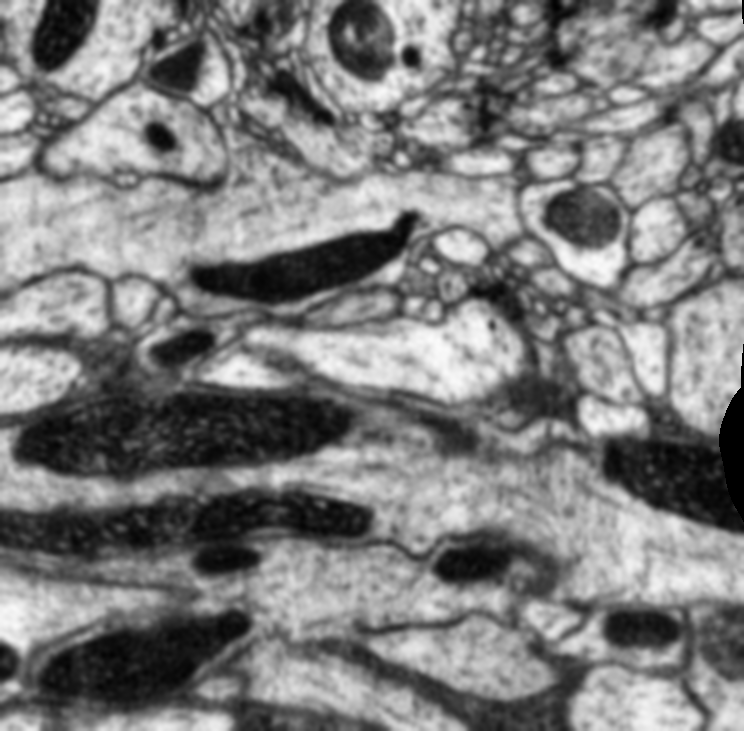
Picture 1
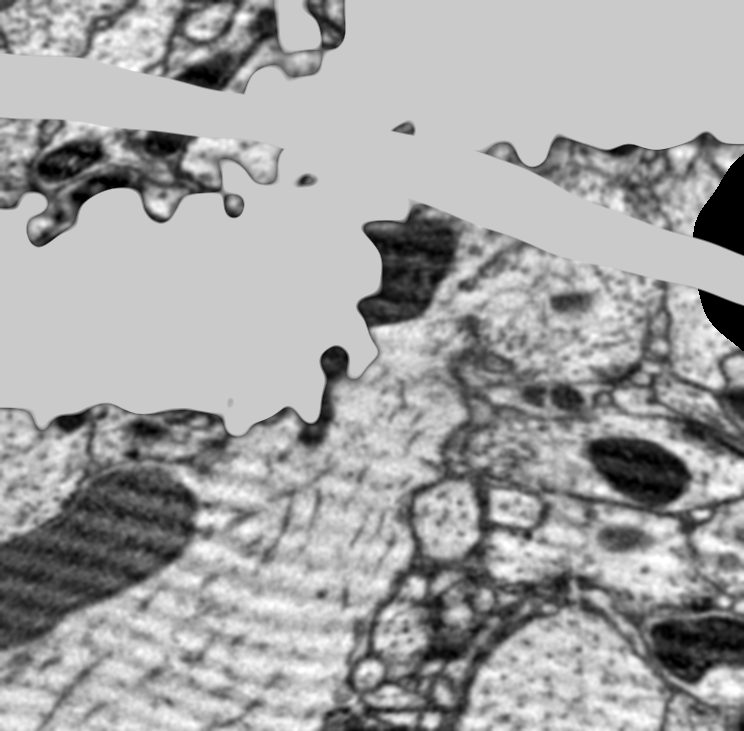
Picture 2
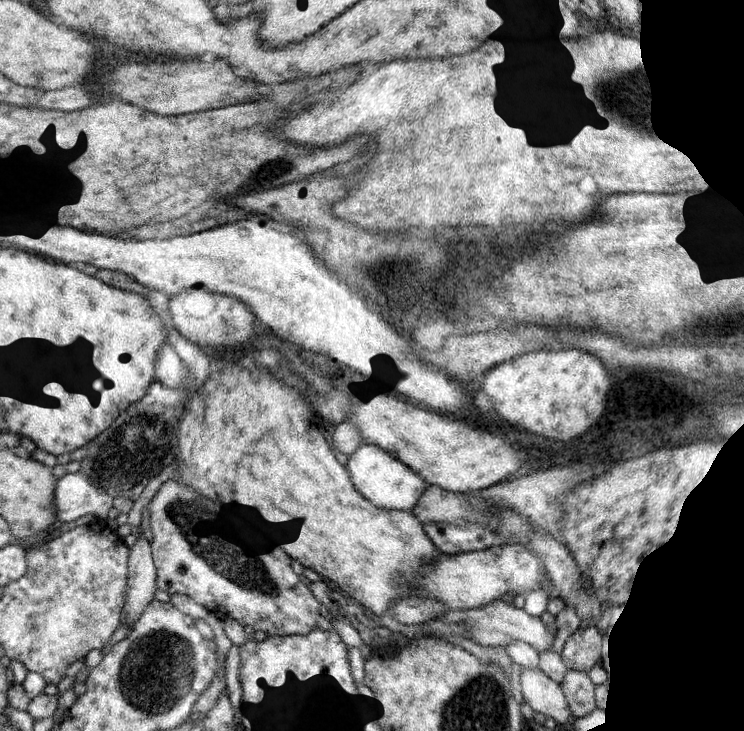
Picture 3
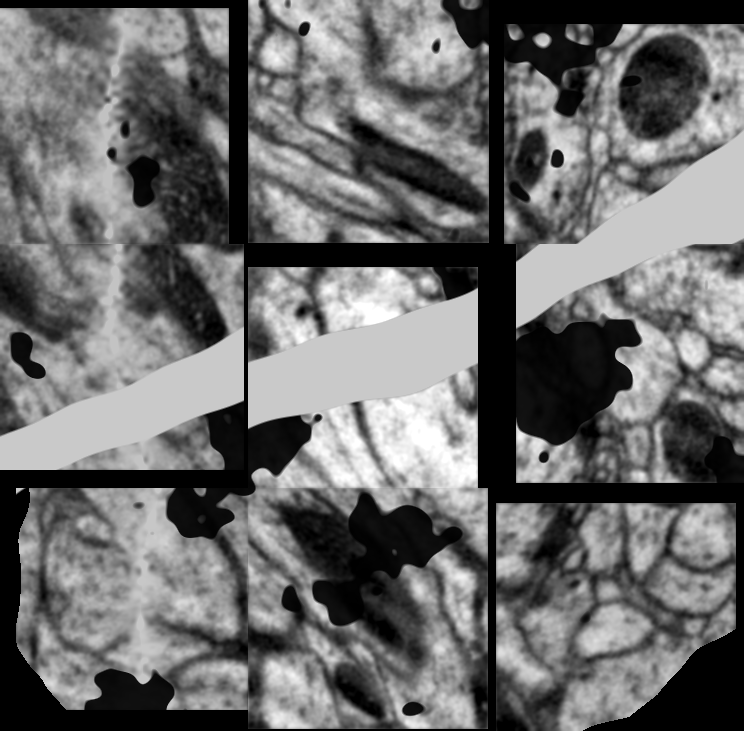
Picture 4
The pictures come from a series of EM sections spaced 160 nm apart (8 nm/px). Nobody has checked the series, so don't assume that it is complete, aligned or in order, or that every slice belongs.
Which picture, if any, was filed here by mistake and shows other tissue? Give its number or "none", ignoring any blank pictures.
2

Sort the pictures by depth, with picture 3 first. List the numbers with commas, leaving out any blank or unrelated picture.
3, 4, 1

